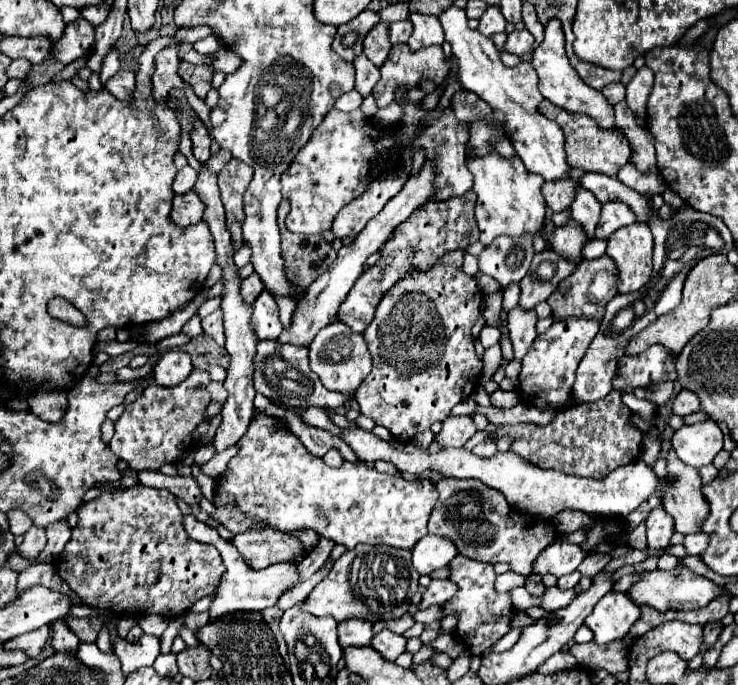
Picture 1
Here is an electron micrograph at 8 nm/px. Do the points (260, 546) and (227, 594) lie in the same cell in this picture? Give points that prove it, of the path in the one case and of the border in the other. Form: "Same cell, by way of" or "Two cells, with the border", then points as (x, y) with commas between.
Two cells, with the border (232, 542), (235, 550), (242, 554), (244, 561), (255, 570), (266, 569), (266, 567), (276, 563), (297, 561)

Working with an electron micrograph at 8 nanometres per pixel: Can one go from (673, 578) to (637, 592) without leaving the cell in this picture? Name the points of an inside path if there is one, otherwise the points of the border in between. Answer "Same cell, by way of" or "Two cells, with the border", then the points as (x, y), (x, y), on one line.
Same cell, by way of (655, 585)

